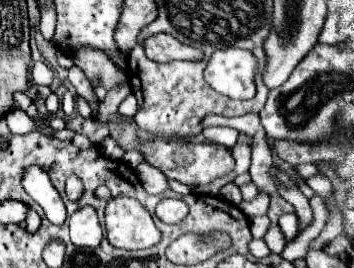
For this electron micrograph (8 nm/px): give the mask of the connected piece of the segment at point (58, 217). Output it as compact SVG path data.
M36 166L26 168L22 186L44 208L44 214L52 224L66 222L66 206L62 202L62 196L56 192L48 174L42 168L36 168Z

